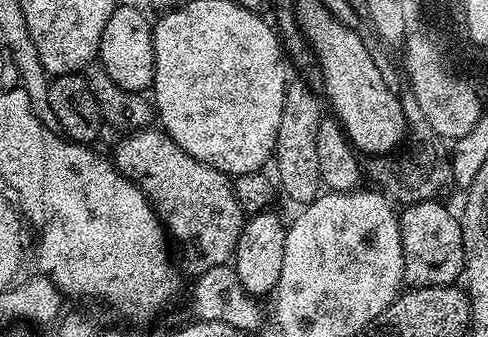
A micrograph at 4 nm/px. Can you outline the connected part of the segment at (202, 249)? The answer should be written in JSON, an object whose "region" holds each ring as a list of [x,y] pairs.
{"region":[[[153,130],[134,131],[122,138],[125,140],[111,155],[112,162],[149,198],[168,234],[181,242],[185,263],[194,273],[228,264],[236,256],[237,242],[247,222],[233,192],[233,179],[191,157],[164,130]]]}

